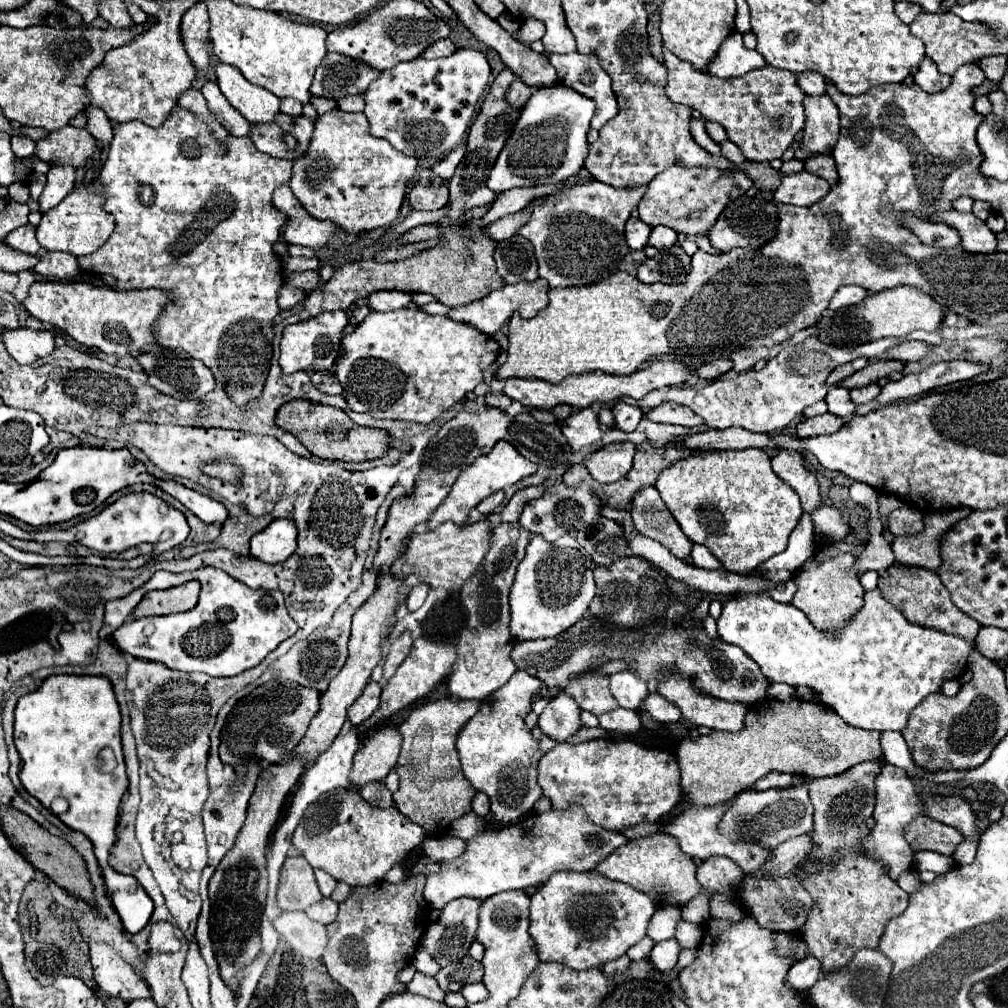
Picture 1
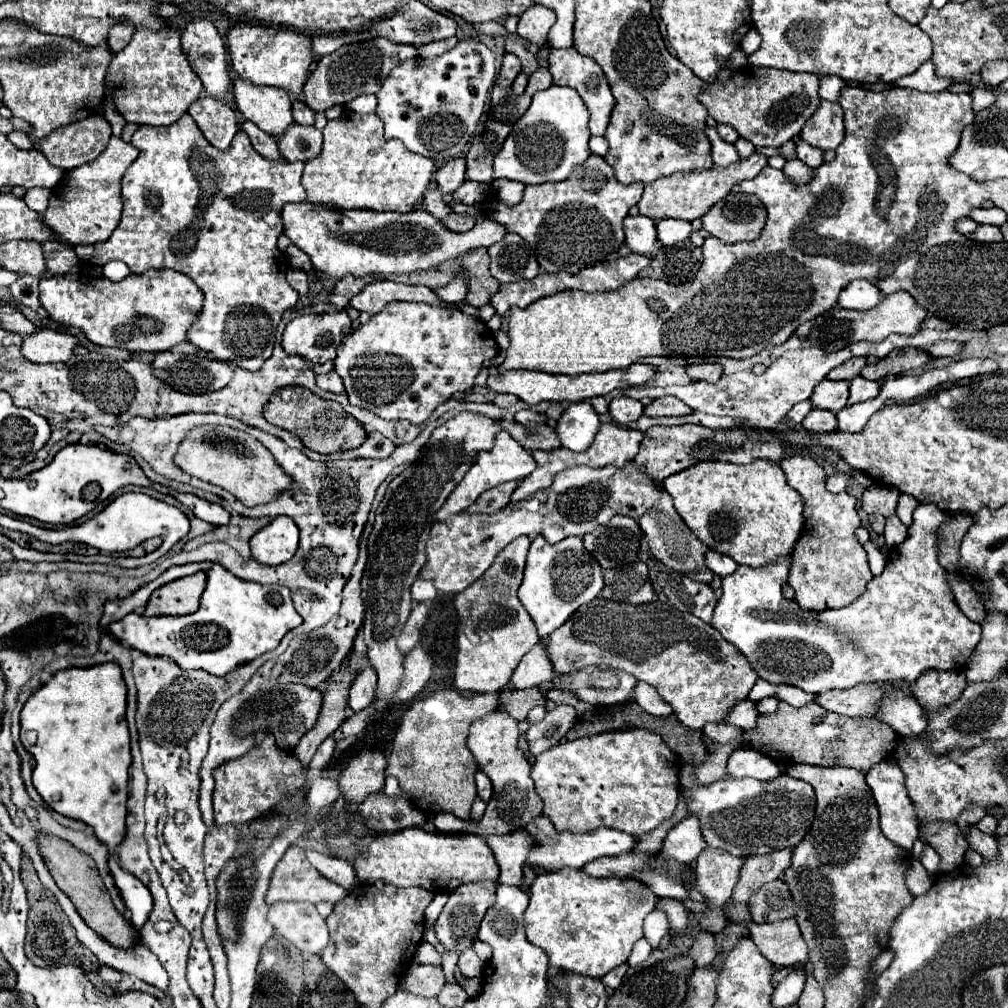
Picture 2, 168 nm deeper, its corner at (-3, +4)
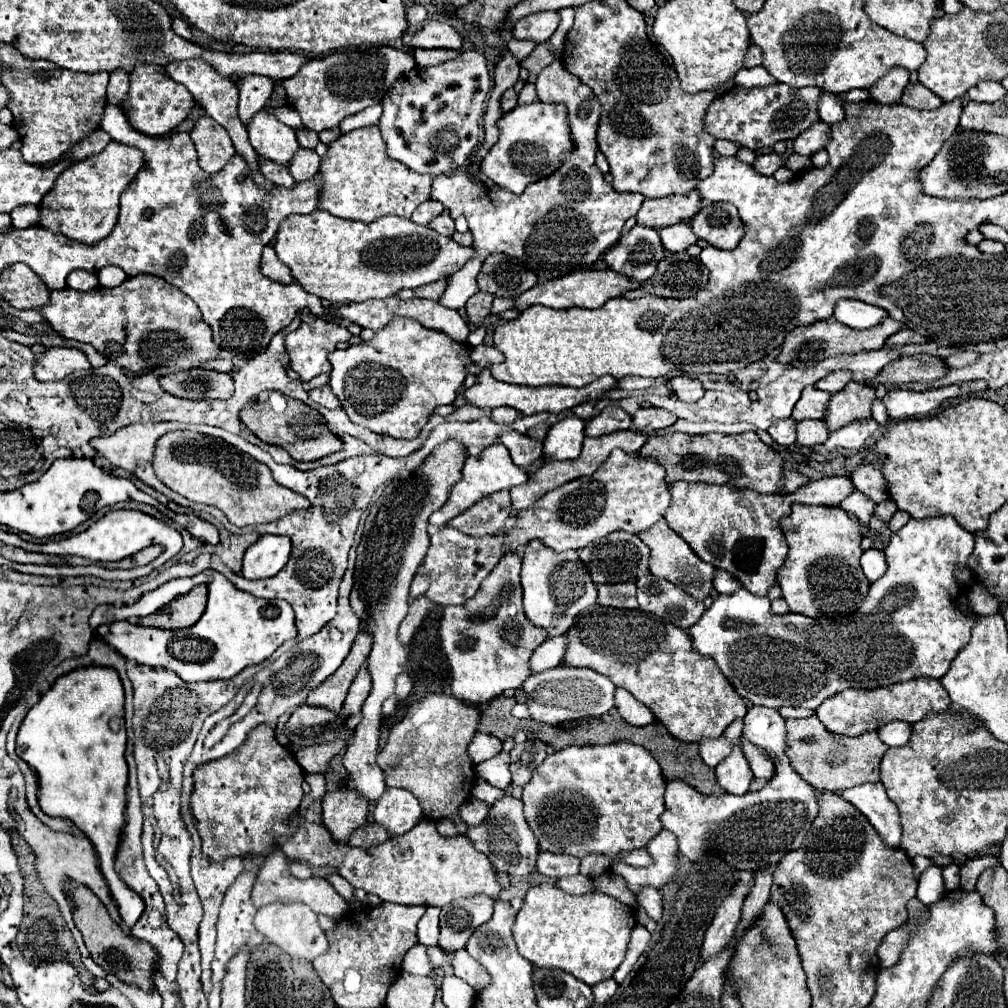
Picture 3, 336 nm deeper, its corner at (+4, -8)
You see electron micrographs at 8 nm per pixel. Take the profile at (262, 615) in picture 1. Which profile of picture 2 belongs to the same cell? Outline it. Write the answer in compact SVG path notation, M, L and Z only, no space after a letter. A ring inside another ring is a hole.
M217 562L171 566L153 582L173 582L203 568L207 572L207 588L201 596L201 606L195 614L183 616L183 628L219 628L219 632L223 632L223 652L211 652L211 648L207 648L207 652L199 652L201 670L215 676L225 676L253 658L275 650L281 638L301 624L301 616L295 612L291 594L285 586L261 586L255 582L245 582Z

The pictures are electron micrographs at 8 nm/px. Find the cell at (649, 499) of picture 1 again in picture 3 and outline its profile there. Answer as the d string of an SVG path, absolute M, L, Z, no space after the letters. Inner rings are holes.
M660 520L652 528L644 530L640 534L640 540L652 550L652 554L650 554L650 572L656 578L664 578L664 580L676 584L678 588L682 588L686 594L694 596L696 600L704 600L706 596L710 596L710 592L712 592L712 578L714 578L716 568L712 564L700 560L694 554L694 550L674 530L668 528L666 520Z

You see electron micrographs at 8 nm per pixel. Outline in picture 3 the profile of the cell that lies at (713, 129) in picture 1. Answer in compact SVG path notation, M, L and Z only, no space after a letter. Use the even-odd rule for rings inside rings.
M716 140L714 150L716 150L720 156L736 156L738 146L736 146L734 142L730 142L730 140Z

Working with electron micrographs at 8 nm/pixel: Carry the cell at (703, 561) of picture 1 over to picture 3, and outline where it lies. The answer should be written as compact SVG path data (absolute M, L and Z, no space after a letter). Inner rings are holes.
M718 570L716 572L716 578L714 578L714 588L718 594L734 594L742 584L728 572L724 570Z

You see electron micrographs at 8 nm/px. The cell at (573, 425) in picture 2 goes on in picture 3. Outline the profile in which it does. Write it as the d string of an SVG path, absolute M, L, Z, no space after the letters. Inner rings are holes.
M578 416L562 418L552 424L544 440L544 460L574 460L580 456L584 440L584 420Z

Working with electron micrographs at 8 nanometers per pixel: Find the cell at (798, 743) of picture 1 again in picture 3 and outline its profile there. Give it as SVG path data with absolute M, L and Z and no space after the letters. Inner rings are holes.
M808 716L800 720L786 720L786 754L790 756L792 768L818 792L840 792L864 782L878 782L880 780L880 760L888 746L878 738L878 732L864 732L856 738L848 736L836 736L824 728L824 724L818 720L818 716Z

